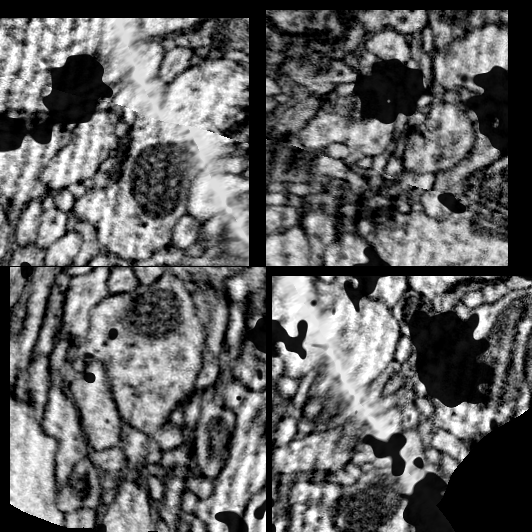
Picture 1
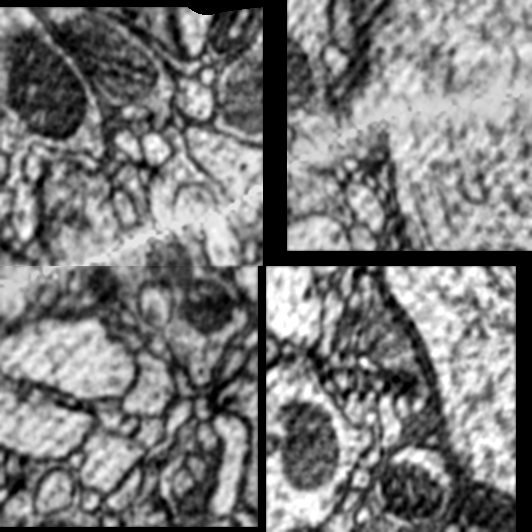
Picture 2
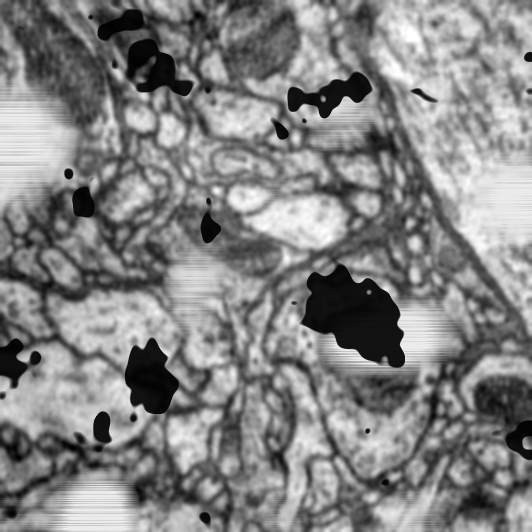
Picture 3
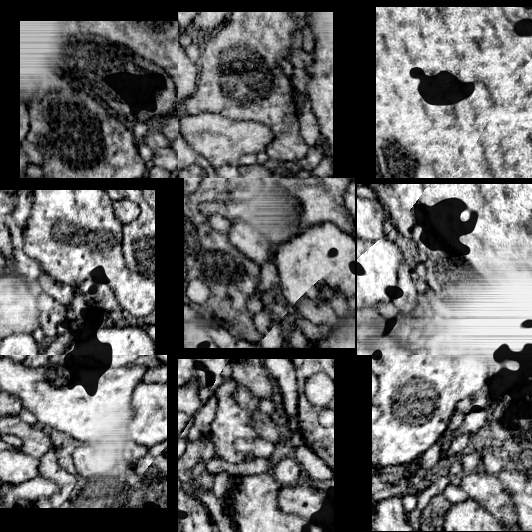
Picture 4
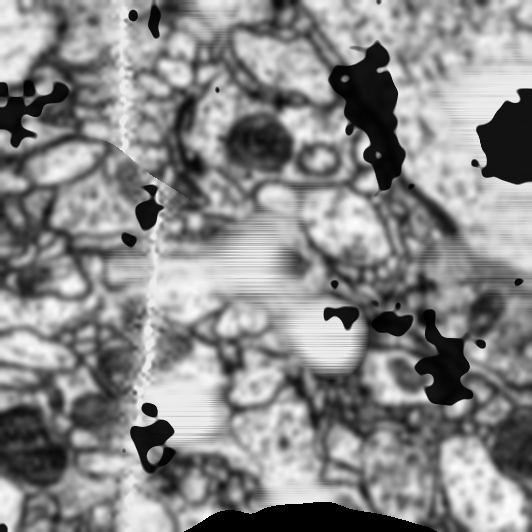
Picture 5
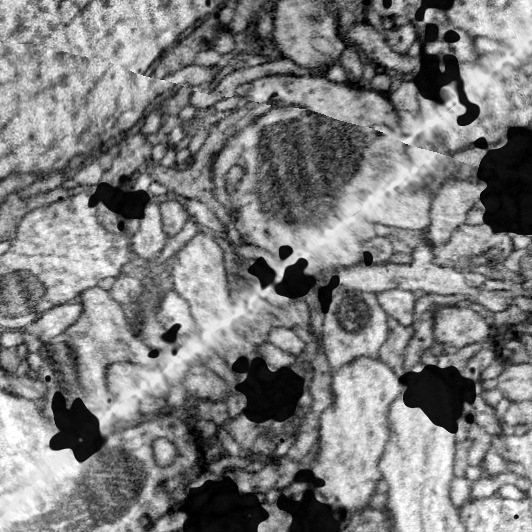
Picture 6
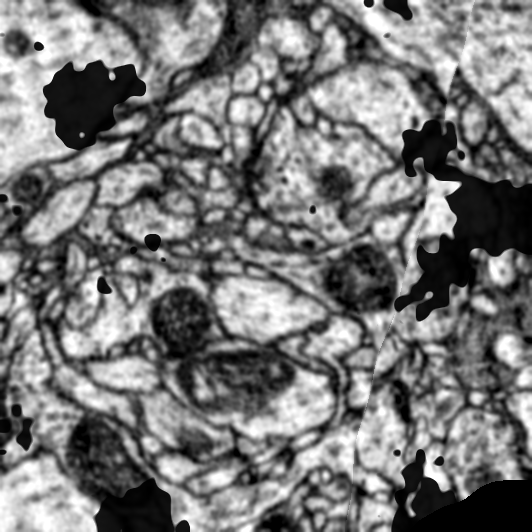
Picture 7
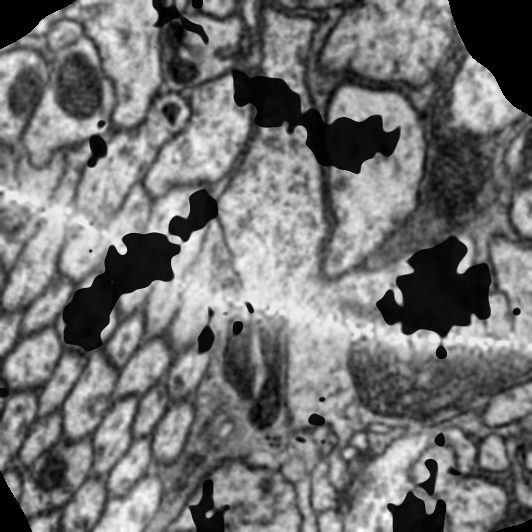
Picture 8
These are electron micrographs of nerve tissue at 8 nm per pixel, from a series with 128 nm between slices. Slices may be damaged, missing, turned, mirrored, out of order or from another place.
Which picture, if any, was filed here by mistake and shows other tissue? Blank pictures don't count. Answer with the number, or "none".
8

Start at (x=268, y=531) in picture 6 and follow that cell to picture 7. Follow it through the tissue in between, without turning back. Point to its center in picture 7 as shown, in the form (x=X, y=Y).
(x=123, y=184)

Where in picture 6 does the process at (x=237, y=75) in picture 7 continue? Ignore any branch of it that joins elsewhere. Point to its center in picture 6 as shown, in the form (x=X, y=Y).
(x=128, y=382)

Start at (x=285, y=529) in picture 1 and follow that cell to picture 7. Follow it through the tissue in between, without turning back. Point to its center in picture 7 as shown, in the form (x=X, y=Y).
(x=71, y=382)

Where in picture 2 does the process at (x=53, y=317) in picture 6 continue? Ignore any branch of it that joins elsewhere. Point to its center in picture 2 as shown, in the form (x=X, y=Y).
(x=195, y=101)

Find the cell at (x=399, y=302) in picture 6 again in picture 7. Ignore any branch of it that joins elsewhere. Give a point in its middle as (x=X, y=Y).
(x=365, y=358)

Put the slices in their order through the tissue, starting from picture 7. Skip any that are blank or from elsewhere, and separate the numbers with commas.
7, 5, 1, 4, 2, 3, 6

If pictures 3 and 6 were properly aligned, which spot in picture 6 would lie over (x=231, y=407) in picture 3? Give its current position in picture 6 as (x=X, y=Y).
(x=407, y=279)

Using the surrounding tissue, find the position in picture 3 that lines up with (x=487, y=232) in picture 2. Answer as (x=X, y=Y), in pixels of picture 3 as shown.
(x=502, y=154)

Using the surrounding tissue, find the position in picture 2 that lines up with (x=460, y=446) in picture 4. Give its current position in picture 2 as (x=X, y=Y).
(x=358, y=515)

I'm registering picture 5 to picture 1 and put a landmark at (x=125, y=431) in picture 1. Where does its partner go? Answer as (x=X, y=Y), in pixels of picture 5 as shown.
(x=30, y=192)

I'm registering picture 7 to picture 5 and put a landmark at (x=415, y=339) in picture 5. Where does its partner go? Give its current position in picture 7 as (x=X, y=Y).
(x=488, y=308)

